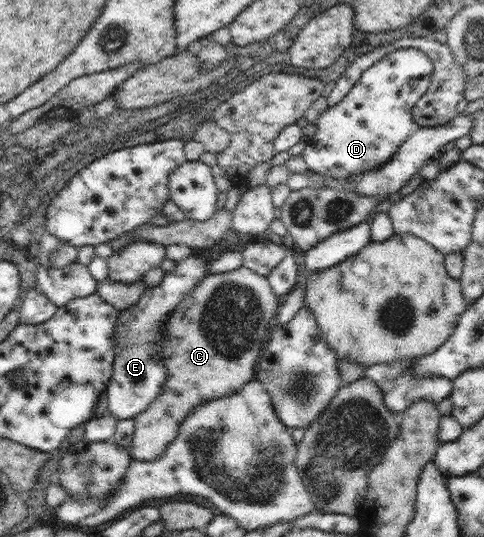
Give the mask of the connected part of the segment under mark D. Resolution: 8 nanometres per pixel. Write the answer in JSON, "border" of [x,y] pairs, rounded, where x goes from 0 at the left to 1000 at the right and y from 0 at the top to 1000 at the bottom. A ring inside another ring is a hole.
{"border":[[[851,88],[806,95],[783,115],[764,123],[694,196],[678,199],[653,229],[649,253],[634,261],[636,279],[622,287],[634,305],[634,317],[661,320],[669,328],[715,333],[719,328],[744,328],[752,320],[789,313],[835,263],[866,240],[855,227],[851,203],[870,179],[884,168],[895,145],[895,121],[868,91]]]}

